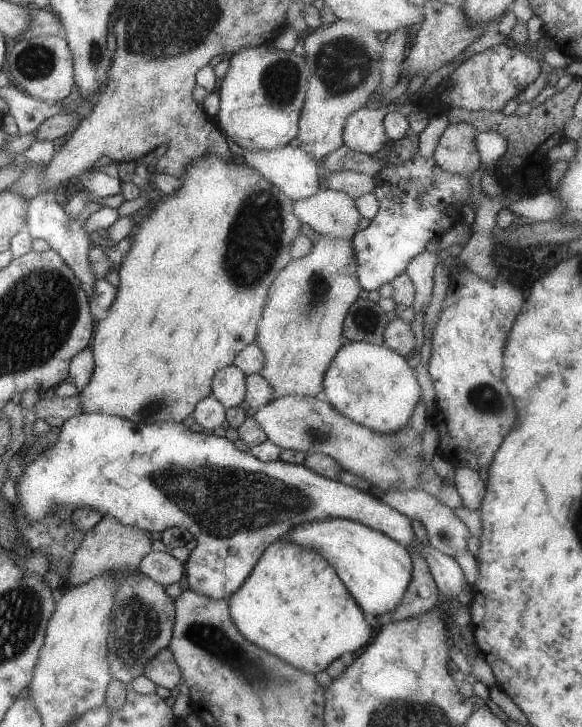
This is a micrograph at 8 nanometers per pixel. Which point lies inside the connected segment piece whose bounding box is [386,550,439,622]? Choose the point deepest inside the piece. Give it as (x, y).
(421, 596)

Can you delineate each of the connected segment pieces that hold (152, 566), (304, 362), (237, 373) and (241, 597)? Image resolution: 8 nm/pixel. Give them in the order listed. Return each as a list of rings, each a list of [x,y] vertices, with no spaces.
[[[167,550],[165,552],[150,551],[142,558],[138,571],[167,587],[185,578],[186,566],[174,558]]]
[[[318,232],[315,234],[312,252],[304,258],[293,259],[274,278],[257,329],[255,342],[265,355],[265,364],[259,374],[270,382],[273,390],[272,399],[285,395],[322,397],[324,374],[338,350],[344,345],[345,317],[363,290],[357,276],[357,247],[353,244],[353,238],[334,238]]]
[[[234,364],[218,370],[213,377],[211,396],[226,409],[244,405],[247,375]]]
[[[286,538],[275,540],[266,548],[248,578],[230,596],[228,604],[230,616],[246,640],[291,666],[314,675],[338,658],[355,657],[372,638],[372,628],[366,622],[364,611],[330,563],[316,550],[294,544]]]

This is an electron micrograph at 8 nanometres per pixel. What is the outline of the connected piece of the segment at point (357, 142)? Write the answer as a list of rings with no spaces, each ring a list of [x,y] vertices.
[[[362,106],[346,118],[343,142],[347,148],[358,153],[374,155],[389,141],[383,126],[388,110]]]

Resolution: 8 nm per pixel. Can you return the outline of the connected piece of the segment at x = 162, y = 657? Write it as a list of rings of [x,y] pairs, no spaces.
[[[169,648],[160,650],[148,663],[144,670],[145,675],[157,686],[171,691],[181,680],[181,671]]]

